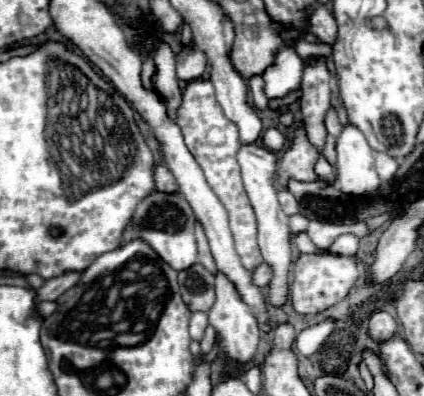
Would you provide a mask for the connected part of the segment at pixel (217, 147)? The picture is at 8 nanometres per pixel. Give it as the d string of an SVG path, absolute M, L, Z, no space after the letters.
M197 78L197 80L187 82L187 86L183 88L183 100L181 100L181 106L177 108L175 122L179 124L179 128L185 136L187 148L191 150L191 154L203 168L207 184L211 186L211 190L217 194L217 198L227 208L229 228L231 228L231 234L235 240L235 250L241 258L241 264L247 270L257 268L263 262L261 252L257 248L257 220L255 220L253 206L247 198L247 192L243 188L241 170L239 170L239 164L235 158L235 154L241 146L239 132L237 132L237 126L223 116L223 110L215 100L215 90L213 90L211 80Z

